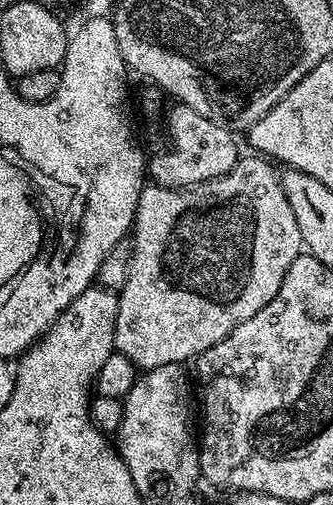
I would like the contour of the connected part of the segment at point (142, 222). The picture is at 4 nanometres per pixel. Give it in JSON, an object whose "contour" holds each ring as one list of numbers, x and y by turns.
{"contour":[[242,156,227,175,207,179,198,185,189,185,185,189,168,189,152,183,146,183,141,188,131,230,133,258,129,264,127,283,119,290,115,339,113,340,116,352,127,355,127,359,131,359,131,363,136,365,138,370,163,367,167,363,179,365,188,362,188,357,196,358,203,351,215,347,215,343,227,339,227,335,231,335,231,331,236,325,247,323,247,319,251,319,251,315,255,315,255,311,267,307,267,303,271,303,271,299,275,299,279,287,283,287,283,275,287,275,291,263,295,263,295,259,302,253,299,223,295,223,295,214,291,212,291,203,287,203,287,195,283,195,281,190,278,170,276,168,273,170,274,166,264,156,252,156]]}

